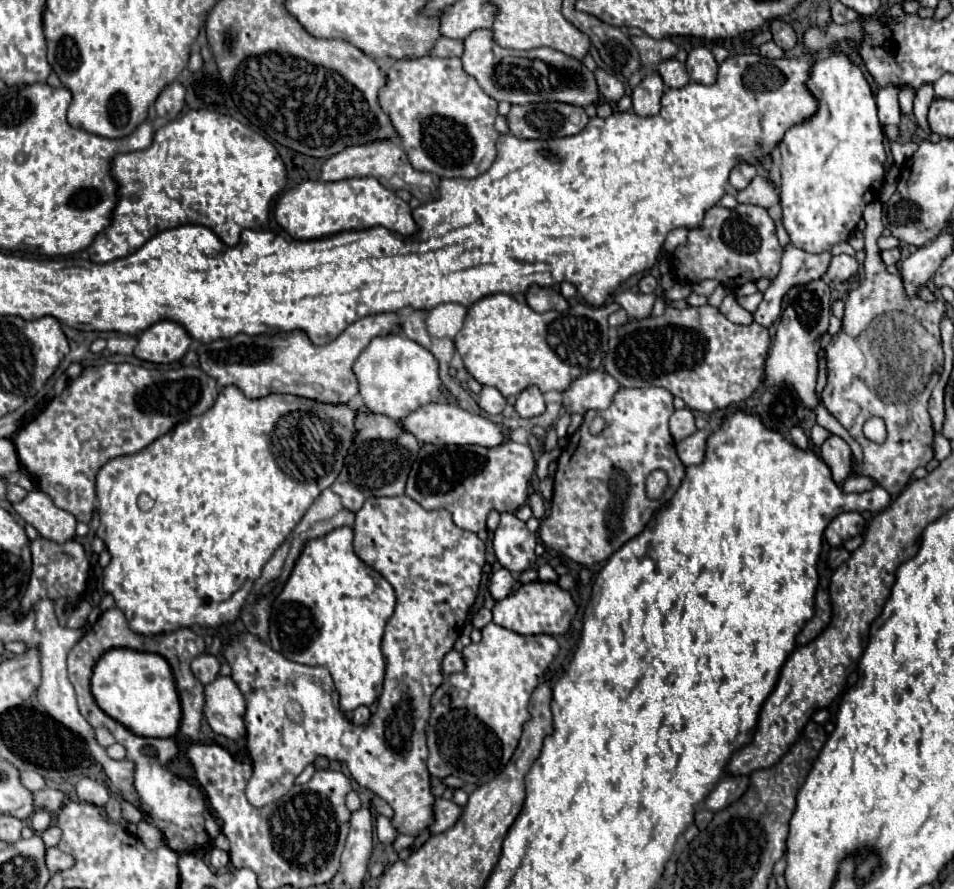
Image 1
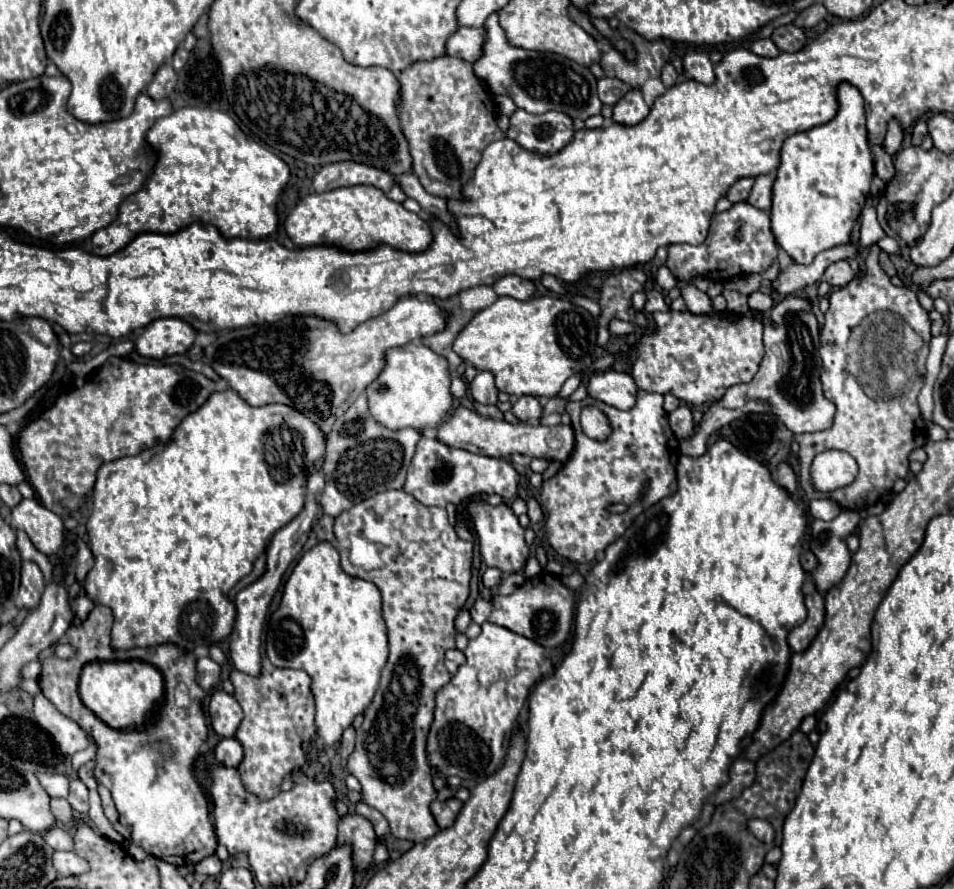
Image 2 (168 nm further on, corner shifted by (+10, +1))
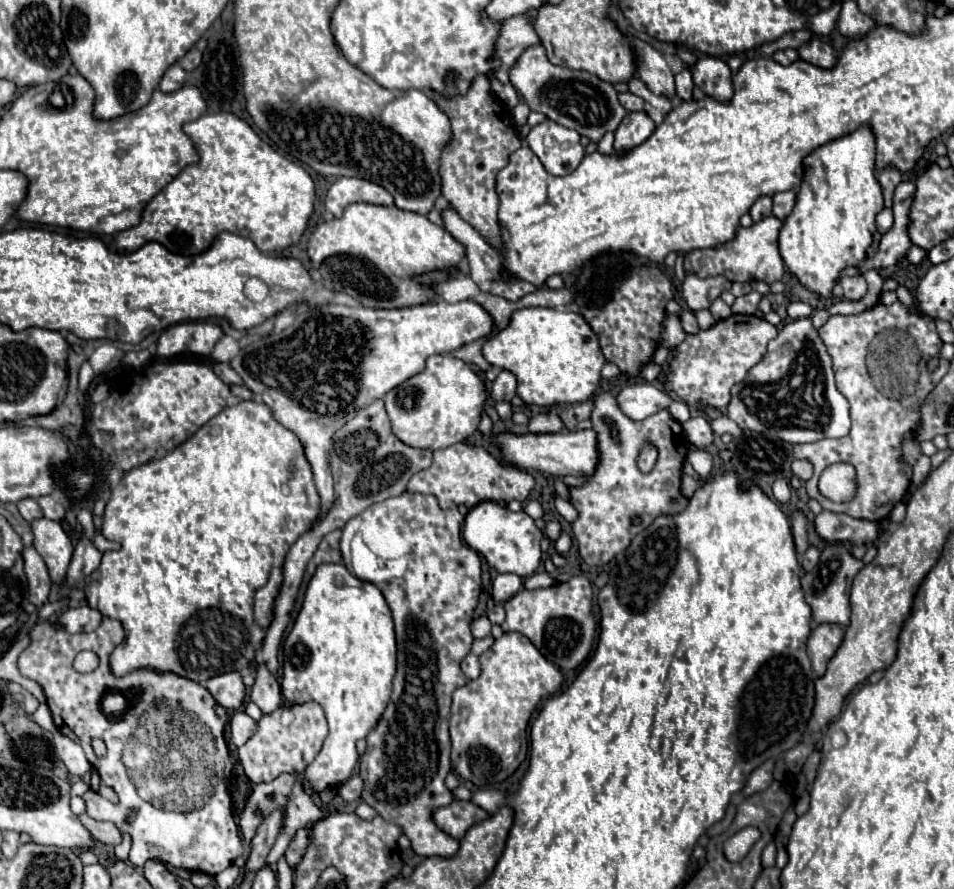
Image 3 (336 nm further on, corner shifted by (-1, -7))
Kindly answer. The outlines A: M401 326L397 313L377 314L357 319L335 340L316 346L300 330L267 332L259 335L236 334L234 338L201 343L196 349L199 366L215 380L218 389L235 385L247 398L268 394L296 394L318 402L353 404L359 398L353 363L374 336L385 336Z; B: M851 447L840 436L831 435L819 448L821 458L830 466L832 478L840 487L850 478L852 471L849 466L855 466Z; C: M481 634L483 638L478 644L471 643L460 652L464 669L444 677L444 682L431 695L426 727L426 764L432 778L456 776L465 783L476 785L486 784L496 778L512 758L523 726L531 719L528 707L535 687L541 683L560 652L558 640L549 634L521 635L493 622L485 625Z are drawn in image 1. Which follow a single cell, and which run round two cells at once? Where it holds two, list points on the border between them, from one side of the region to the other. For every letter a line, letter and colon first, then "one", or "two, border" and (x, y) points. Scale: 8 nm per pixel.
A: one
B: one
C: one

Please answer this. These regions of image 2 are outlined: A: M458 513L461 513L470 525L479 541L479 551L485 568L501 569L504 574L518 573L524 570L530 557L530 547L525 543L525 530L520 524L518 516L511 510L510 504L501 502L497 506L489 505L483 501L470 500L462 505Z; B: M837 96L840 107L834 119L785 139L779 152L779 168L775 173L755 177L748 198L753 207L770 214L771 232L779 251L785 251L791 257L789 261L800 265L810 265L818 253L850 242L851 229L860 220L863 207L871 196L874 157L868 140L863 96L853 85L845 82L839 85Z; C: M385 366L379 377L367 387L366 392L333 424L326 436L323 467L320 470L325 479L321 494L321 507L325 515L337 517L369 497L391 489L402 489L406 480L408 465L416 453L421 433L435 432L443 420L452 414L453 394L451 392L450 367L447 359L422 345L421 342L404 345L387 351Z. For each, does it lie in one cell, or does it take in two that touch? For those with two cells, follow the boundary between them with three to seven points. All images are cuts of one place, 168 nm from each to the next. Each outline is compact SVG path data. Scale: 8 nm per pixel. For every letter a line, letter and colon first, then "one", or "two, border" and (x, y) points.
A: one
B: two, border (775, 173), (773, 176), (771, 208), (769, 212)
C: two, border (365, 393), (370, 414), (384, 426), (395, 430), (412, 427), (420, 433)

